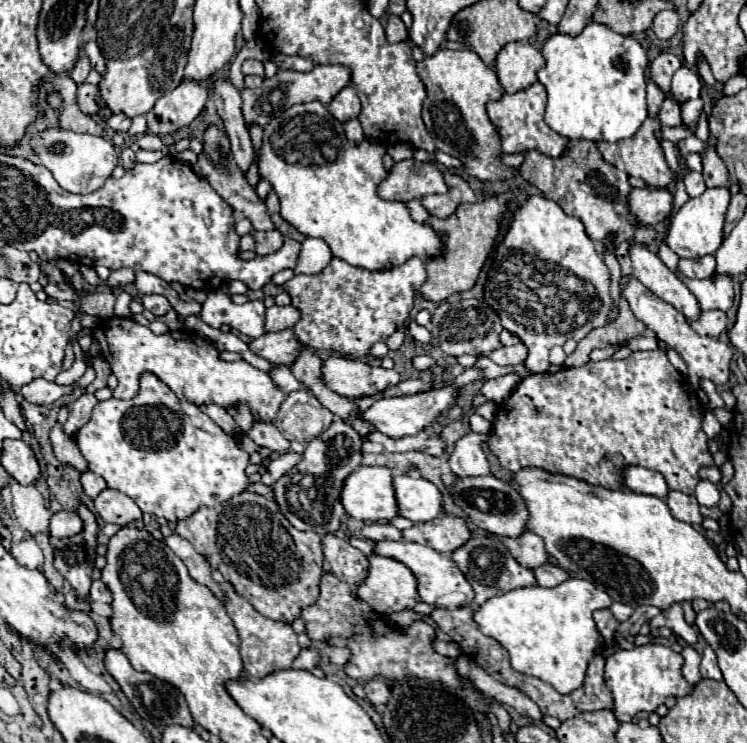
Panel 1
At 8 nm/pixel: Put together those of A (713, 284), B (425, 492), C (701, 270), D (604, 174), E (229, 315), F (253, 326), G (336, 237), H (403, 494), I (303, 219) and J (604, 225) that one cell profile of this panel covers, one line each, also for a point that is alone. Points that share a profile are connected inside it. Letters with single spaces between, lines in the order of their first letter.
A
B H
C
D J
E F
G I

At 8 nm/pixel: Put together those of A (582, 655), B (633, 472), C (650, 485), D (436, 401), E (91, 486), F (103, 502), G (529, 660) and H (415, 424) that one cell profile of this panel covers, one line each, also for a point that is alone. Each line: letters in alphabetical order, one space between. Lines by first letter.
A G
B C
D H
E
F

